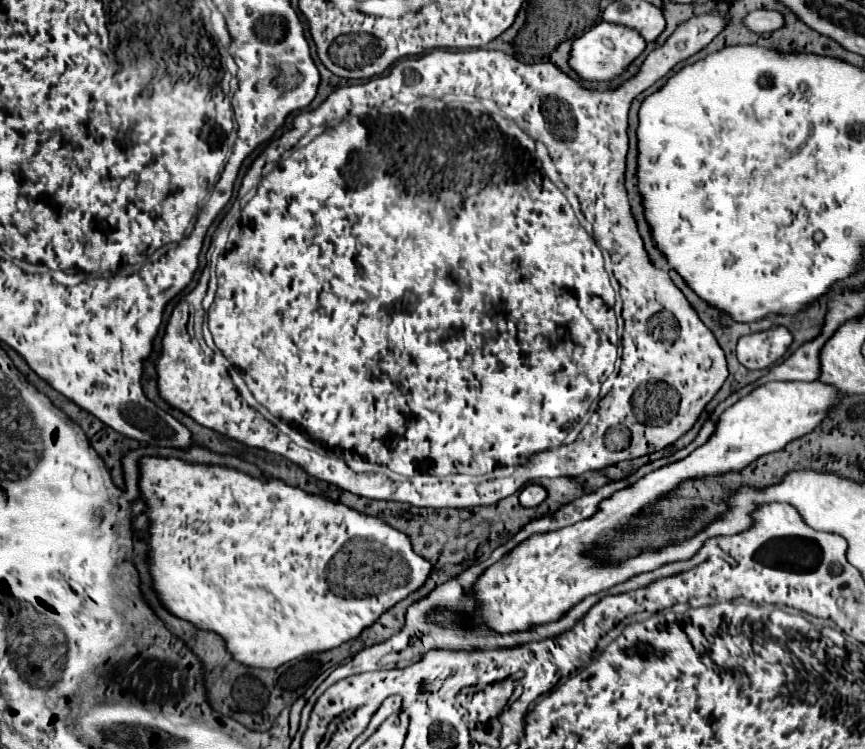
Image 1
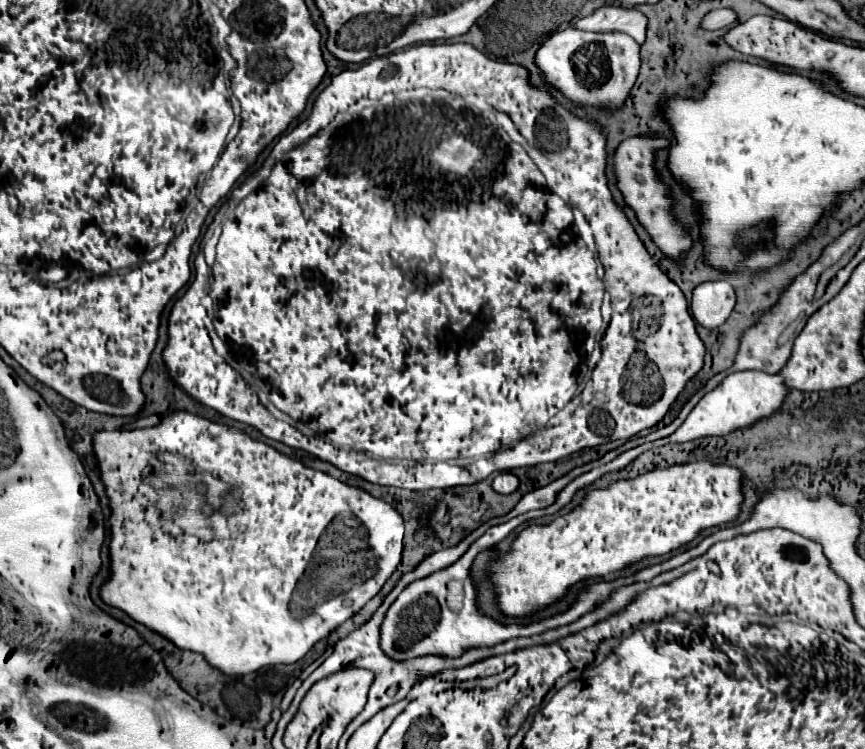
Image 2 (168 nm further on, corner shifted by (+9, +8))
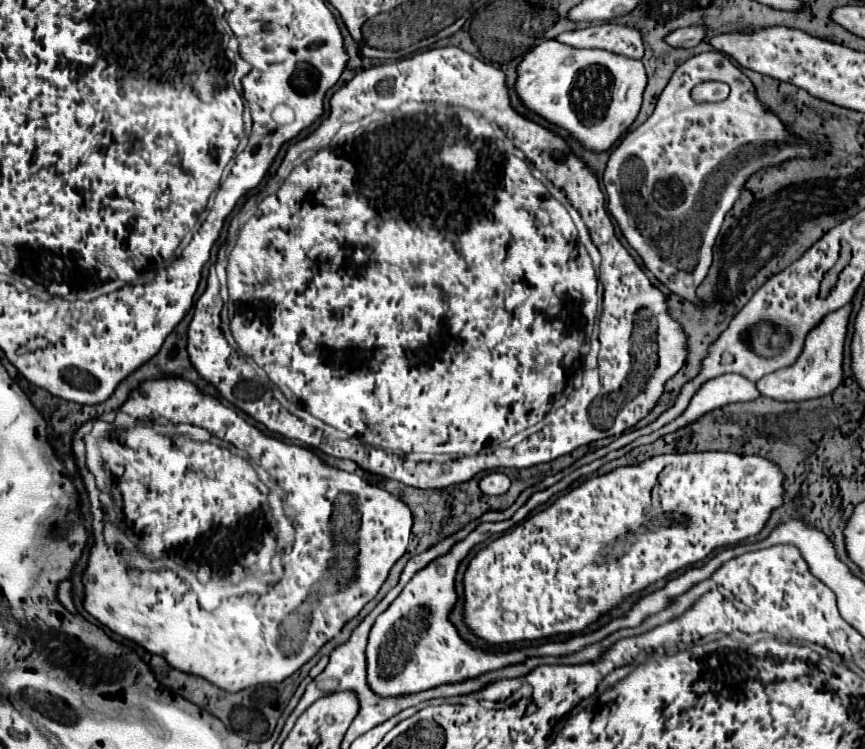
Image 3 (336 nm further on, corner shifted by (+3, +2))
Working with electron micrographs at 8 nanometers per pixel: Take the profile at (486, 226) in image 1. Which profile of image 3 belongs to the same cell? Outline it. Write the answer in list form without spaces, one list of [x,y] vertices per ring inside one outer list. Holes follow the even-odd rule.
[[[443,46],[443,48],[431,48],[431,49],[426,49],[426,50],[424,50],[424,51],[421,51],[421,52],[417,52],[417,53],[415,53],[415,54],[414,54],[414,55],[412,55],[412,56],[409,56],[409,57],[405,57],[405,58],[403,58],[403,59],[400,59],[400,60],[399,60],[399,61],[393,61],[393,62],[390,62],[390,61],[386,61],[386,62],[383,62],[383,63],[382,63],[382,64],[379,64],[379,65],[377,65],[377,66],[373,66],[373,68],[369,68],[369,70],[365,70],[365,72],[359,72],[359,76],[355,76],[355,78],[353,78],[353,80],[351,80],[351,82],[347,82],[347,84],[345,84],[345,86],[343,86],[343,88],[339,88],[339,90],[337,90],[337,92],[335,92],[335,94],[333,94],[333,98],[331,98],[331,114],[329,114],[329,118],[327,118],[327,120],[325,120],[325,122],[323,122],[323,124],[321,124],[321,126],[319,126],[319,128],[317,128],[317,130],[315,130],[315,132],[312,132],[312,133],[310,133],[310,134],[309,134],[309,135],[308,135],[308,136],[307,136],[307,137],[306,137],[306,138],[304,138],[304,139],[303,139],[303,140],[300,140],[300,141],[297,141],[297,142],[296,142],[296,143],[294,143],[294,144],[291,144],[291,145],[290,145],[290,146],[289,146],[289,148],[288,148],[288,150],[287,150],[287,152],[286,152],[286,155],[285,155],[285,157],[284,157],[284,159],[283,159],[283,161],[282,161],[282,163],[281,163],[281,165],[280,165],[280,167],[279,167],[279,168],[278,168],[278,170],[277,170],[277,172],[276,172],[276,174],[275,174],[275,175],[274,175],[274,176],[273,176],[273,177],[271,177],[271,178],[270,178],[270,179],[269,179],[269,181],[268,181],[268,182],[267,182],[267,188],[268,188],[268,189],[271,189],[271,190],[275,190],[275,189],[277,189],[277,192],[275,192],[275,194],[271,194],[271,196],[267,196],[267,198],[265,198],[265,200],[263,200],[263,202],[261,202],[261,204],[259,204],[259,208],[257,208],[257,212],[255,212],[255,216],[253,216],[253,218],[249,218],[249,220],[247,220],[247,224],[245,224],[245,226],[243,226],[243,228],[241,228],[241,232],[239,232],[239,238],[237,238],[237,244],[235,244],[235,248],[233,248],[233,250],[231,250],[231,254],[229,254],[229,266],[227,266],[227,284],[229,284],[229,302],[231,302],[231,306],[233,306],[233,314],[231,314],[231,330],[233,330],[233,335],[232,335],[232,333],[231,333],[231,330],[230,330],[230,328],[229,328],[229,327],[228,327],[228,325],[229,325],[229,324],[228,324],[228,323],[229,323],[229,322],[228,322],[228,320],[226,320],[226,319],[227,319],[227,318],[226,318],[226,317],[227,317],[227,316],[228,316],[228,315],[227,315],[227,311],[228,311],[228,307],[227,307],[227,305],[226,305],[226,304],[227,304],[227,303],[228,303],[228,289],[227,289],[227,288],[226,288],[226,287],[227,287],[227,286],[222,286],[222,288],[221,288],[221,284],[219,284],[219,278],[217,278],[217,272],[215,272],[215,268],[211,268],[211,270],[209,270],[209,280],[207,280],[207,287],[206,287],[206,288],[207,288],[207,290],[205,290],[205,292],[203,292],[203,294],[201,294],[201,296],[199,296],[199,300],[197,300],[197,302],[195,302],[195,312],[193,312],[193,322],[191,322],[191,324],[189,324],[189,332],[187,332],[187,338],[189,338],[189,344],[187,344],[187,350],[189,350],[189,358],[191,358],[191,362],[193,362],[193,366],[195,366],[195,368],[197,368],[197,372],[199,372],[199,374],[201,374],[201,376],[203,376],[203,378],[205,378],[205,380],[207,380],[207,382],[211,382],[211,384],[213,384],[213,386],[215,386],[215,388],[217,388],[217,390],[219,390],[219,394],[221,394],[221,396],[223,396],[223,398],[225,398],[225,400],[227,400],[227,402],[231,402],[231,404],[235,404],[235,406],[237,406],[237,408],[241,408],[241,410],[243,410],[243,412],[247,412],[247,414],[249,414],[249,416],[253,416],[253,418],[255,418],[255,420],[257,420],[257,422],[261,422],[261,424],[265,424],[265,426],[267,426],[267,428],[269,428],[269,430],[271,430],[271,432],[279,432],[279,434],[283,434],[283,436],[287,436],[287,438],[291,438],[291,436],[297,436],[297,438],[295,438],[295,440],[299,440],[299,442],[301,442],[301,444],[305,444],[305,446],[313,446],[313,448],[319,448],[319,450],[323,450],[323,452],[327,452],[327,454],[333,454],[333,456],[339,456],[339,458],[349,458],[349,460],[353,460],[353,462],[357,462],[357,464],[359,464],[359,466],[361,466],[361,468],[365,468],[365,470],[369,470],[369,472],[379,472],[379,474],[385,474],[385,476],[389,476],[389,478],[395,478],[395,480],[399,480],[399,482],[403,482],[403,484],[407,484],[407,486],[415,486],[415,488],[423,488],[423,490],[425,490],[425,488],[445,488],[445,486],[451,486],[451,482],[461,482],[461,480],[469,480],[469,478],[471,478],[471,476],[475,476],[475,474],[479,474],[479,472],[482,472],[482,471],[488,471],[488,470],[491,470],[491,469],[496,469],[496,468],[499,468],[499,467],[505,467],[505,468],[517,468],[517,469],[522,469],[522,468],[529,468],[529,466],[535,466],[535,464],[541,464],[541,462],[551,462],[551,460],[555,460],[555,458],[557,458],[557,456],[561,456],[561,454],[569,454],[569,452],[573,452],[573,450],[575,450],[575,448],[579,448],[579,446],[585,446],[585,444],[589,444],[589,442],[595,442],[595,440],[601,440],[601,438],[607,438],[607,436],[619,436],[619,434],[623,434],[623,432],[625,432],[625,430],[629,430],[629,429],[631,429],[631,428],[633,428],[633,427],[634,427],[634,426],[635,426],[635,425],[636,425],[636,424],[637,424],[637,422],[639,422],[639,420],[641,420],[641,418],[645,418],[645,416],[647,416],[647,414],[649,414],[649,410],[651,410],[651,408],[653,408],[653,406],[655,406],[655,404],[657,404],[657,400],[659,400],[659,396],[661,396],[661,394],[663,394],[663,384],[665,384],[665,382],[667,382],[667,380],[669,380],[669,378],[671,378],[671,376],[673,376],[673,374],[675,374],[675,372],[679,372],[679,368],[681,368],[681,366],[683,366],[683,362],[685,362],[685,356],[687,356],[687,350],[685,350],[685,336],[683,336],[683,330],[681,330],[681,326],[679,326],[679,324],[677,324],[677,322],[675,322],[675,320],[673,320],[673,318],[671,318],[671,316],[669,316],[669,314],[667,314],[667,304],[665,304],[665,298],[663,298],[663,294],[661,294],[661,292],[659,292],[659,290],[657,290],[657,288],[655,288],[655,286],[651,286],[651,280],[649,280],[649,278],[647,278],[647,276],[645,276],[645,272],[643,272],[643,270],[641,270],[641,268],[639,268],[639,266],[637,266],[637,262],[635,262],[635,260],[633,260],[633,258],[631,258],[631,254],[629,254],[629,252],[627,252],[627,250],[625,250],[625,248],[623,248],[623,244],[621,244],[621,242],[619,242],[619,240],[617,240],[617,238],[615,238],[615,234],[613,234],[613,224],[611,224],[611,218],[609,218],[609,214],[607,214],[607,210],[605,210],[605,198],[603,198],[603,194],[601,194],[601,190],[599,190],[599,182],[597,182],[597,178],[595,178],[595,174],[593,174],[593,172],[591,172],[591,170],[589,170],[589,168],[587,168],[587,166],[585,166],[585,164],[583,164],[583,162],[581,162],[581,160],[577,160],[577,158],[575,158],[575,156],[573,156],[573,154],[571,154],[571,152],[569,152],[569,146],[567,146],[567,142],[565,142],[565,140],[563,140],[563,138],[559,138],[559,136],[557,136],[557,134],[553,134],[553,132],[551,132],[551,130],[547,130],[547,128],[543,128],[543,126],[539,126],[539,124],[535,124],[535,122],[531,122],[531,120],[527,120],[527,118],[523,118],[523,116],[519,116],[519,114],[517,114],[517,112],[515,112],[515,110],[513,110],[513,108],[511,108],[511,104],[509,104],[509,94],[507,94],[507,88],[505,88],[505,76],[503,76],[503,72],[501,72],[501,70],[497,70],[497,68],[493,68],[493,66],[489,66],[489,64],[485,64],[485,62],[481,62],[481,60],[477,60],[477,58],[475,58],[475,56],[471,56],[471,54],[467,54],[467,52],[463,52],[463,50],[459,50],[459,48],[455,48],[455,46]],[[451,104],[455,104],[455,106],[451,106]],[[459,106],[463,106],[463,108],[459,108]],[[465,108],[467,108],[467,110],[465,110]],[[375,110],[376,110],[376,111],[375,111]],[[377,110],[378,110],[378,111],[377,111]],[[380,110],[381,110],[381,111],[380,111]],[[371,112],[373,112],[373,117],[372,117],[372,115],[371,115]],[[367,114],[370,114],[370,115],[367,115]],[[369,116],[371,116],[371,117],[372,117],[372,118],[368,118],[368,117],[369,117]],[[476,116],[479,116],[479,117],[480,117],[480,118],[481,118],[481,121],[482,121],[482,123],[483,123],[483,129],[481,129],[481,126],[479,126],[479,124],[477,124],[477,122],[479,122],[479,120],[475,120],[475,117],[476,117]],[[361,118],[365,118],[365,120],[363,120],[363,122],[361,122],[361,124],[359,124],[359,126],[357,126],[357,128],[355,128],[355,130],[353,130],[353,132],[339,132],[339,134],[337,134],[337,130],[335,130],[335,128],[339,128],[339,126],[341,126],[341,124],[347,124],[347,122],[355,122],[355,120],[361,120]],[[493,124],[496,124],[496,125],[497,125],[497,127],[499,127],[499,128],[501,128],[501,130],[503,130],[503,132],[505,132],[505,136],[507,136],[507,138],[509,138],[509,140],[511,140],[511,142],[513,142],[513,146],[515,146],[515,148],[519,148],[519,149],[516,149],[516,150],[515,150],[515,151],[516,151],[516,152],[515,152],[515,155],[516,155],[516,156],[517,156],[517,157],[519,157],[519,158],[520,158],[520,159],[523,159],[523,160],[526,160],[526,158],[527,158],[527,160],[529,160],[529,162],[531,162],[531,164],[533,164],[533,166],[535,166],[535,168],[537,168],[537,170],[539,170],[539,172],[541,172],[541,174],[543,174],[543,176],[547,176],[547,178],[549,178],[549,180],[551,180],[551,182],[555,182],[555,185],[554,185],[554,184],[552,184],[552,183],[551,183],[551,185],[550,185],[550,188],[548,188],[548,193],[547,193],[547,192],[545,192],[545,186],[543,186],[543,184],[541,184],[541,182],[539,182],[539,180],[535,180],[535,178],[533,178],[533,176],[531,176],[531,172],[529,172],[529,166],[527,166],[527,164],[523,164],[523,160],[519,160],[519,158],[515,158],[515,156],[513,156],[513,154],[509,154],[509,152],[501,152],[501,150],[499,150],[499,148],[497,148],[497,144],[495,144],[495,142],[493,142],[493,140],[491,140],[491,138],[489,138],[489,130],[488,130],[488,126],[489,126],[489,125],[490,125],[490,127],[492,127],[492,129],[494,129],[494,126],[493,126]],[[335,134],[337,134],[337,136],[335,136]],[[333,136],[335,136],[335,138],[333,138]],[[331,138],[333,138],[333,142],[331,142]],[[307,139],[309,139],[309,140],[307,140]],[[310,142],[319,142],[319,147],[310,147]],[[329,142],[331,142],[331,144],[329,144]],[[318,149],[319,149],[319,150],[318,150]],[[295,150],[296,150],[296,151],[298,151],[298,153],[300,153],[300,151],[301,151],[301,152],[302,152],[302,153],[303,153],[303,152],[305,152],[305,151],[308,151],[308,150],[311,150],[311,151],[313,151],[313,150],[314,150],[314,151],[316,151],[316,150],[317,150],[317,152],[315,152],[315,154],[313,154],[313,156],[311,156],[311,158],[309,158],[309,160],[307,160],[307,162],[303,162],[303,163],[302,163],[302,164],[299,164],[299,166],[296,166],[296,164],[297,164],[297,163],[296,163],[296,162],[294,162],[294,161],[298,161],[298,154],[297,154],[297,155],[296,155],[296,156],[295,156],[295,160],[294,160],[294,151],[295,151]],[[524,154],[525,154],[525,155],[524,155]],[[294,167],[295,167],[295,168],[294,168]],[[401,168],[403,168],[403,170],[401,170]],[[292,169],[293,169],[293,170],[292,170]],[[290,172],[291,172],[291,174],[290,174]],[[423,174],[451,174],[451,176],[453,176],[453,178],[459,178],[459,182],[443,182],[443,178],[423,178]],[[288,175],[289,175],[289,176],[288,176]],[[286,178],[287,178],[287,180],[286,180]],[[284,181],[285,181],[285,182],[284,182]],[[371,182],[375,182],[375,184],[379,184],[379,182],[381,182],[381,184],[379,184],[379,186],[375,186],[375,184],[371,184]],[[471,182],[475,182],[475,184],[473,184],[473,186],[471,186]],[[280,187],[281,187],[281,188],[280,188]],[[278,189],[279,189],[279,190],[278,190]],[[545,194],[547,194],[547,195],[546,195],[546,196],[545,196]],[[551,196],[552,196],[552,197],[554,197],[554,198],[551,198]],[[555,199],[557,199],[557,200],[558,200],[558,201],[559,201],[559,202],[557,202],[557,200],[555,200]],[[563,206],[564,206],[564,207],[565,207],[565,208],[566,208],[566,210],[565,210],[565,208],[563,208]],[[567,211],[568,211],[568,213],[569,213],[569,214],[570,214],[570,216],[569,216],[569,214],[567,214]],[[571,217],[572,217],[572,220],[571,220]],[[573,222],[574,222],[574,224],[573,224]],[[575,226],[576,226],[576,228],[577,228],[577,230],[578,230],[578,242],[577,242],[577,230],[575,230]],[[475,236],[477,236],[477,238],[475,238]],[[581,245],[583,245],[583,246],[585,246],[585,247],[586,247],[586,249],[587,249],[587,252],[588,252],[588,253],[589,253],[589,255],[590,255],[590,257],[591,257],[591,258],[592,258],[592,260],[593,260],[593,264],[594,264],[594,265],[593,265],[593,266],[594,266],[594,267],[595,267],[595,269],[596,269],[596,270],[599,270],[599,282],[601,282],[601,284],[603,284],[603,286],[598,286],[598,287],[599,287],[599,290],[603,290],[603,308],[601,308],[601,316],[599,316],[599,342],[601,342],[601,350],[599,350],[599,360],[597,360],[597,368],[595,368],[595,372],[593,372],[593,374],[585,374],[585,376],[583,376],[583,386],[581,386],[581,388],[575,388],[575,390],[573,390],[573,394],[569,394],[569,396],[567,396],[567,402],[565,402],[565,404],[563,404],[563,408],[561,408],[561,410],[559,410],[559,412],[557,412],[557,413],[556,413],[556,412],[551,412],[551,413],[550,413],[550,414],[547,414],[547,412],[549,412],[549,410],[551,410],[551,406],[549,406],[549,402],[551,402],[551,398],[553,398],[553,396],[555,396],[555,394],[561,394],[561,392],[563,392],[563,390],[565,390],[565,386],[567,386],[567,370],[569,370],[569,368],[571,368],[571,366],[573,366],[573,364],[575,364],[575,360],[579,360],[579,358],[581,358],[581,356],[585,356],[585,354],[587,354],[587,350],[589,350],[589,336],[587,336],[587,330],[589,330],[589,324],[593,324],[593,320],[595,320],[595,314],[597,314],[597,276],[595,276],[595,270],[593,270],[593,266],[591,266],[591,260],[589,260],[589,256],[587,256],[587,252],[585,252],[585,248],[583,248],[583,246],[581,246]],[[503,252],[505,252],[505,258],[503,258]],[[219,290],[220,290],[220,295],[221,295],[221,296],[219,296]],[[221,298],[222,298],[222,301],[223,301],[223,302],[221,302]],[[211,302],[213,302],[213,304],[211,304]],[[223,303],[224,303],[224,312],[222,312],[222,315],[221,315],[221,310],[223,310]],[[533,312],[537,312],[537,314],[533,314]],[[531,314],[533,314],[533,316],[537,316],[537,318],[533,318],[533,316],[531,316]],[[221,318],[222,318],[222,321],[223,321],[223,320],[224,320],[224,322],[223,322],[223,323],[224,323],[224,328],[222,328],[222,330],[223,330],[223,332],[221,332]],[[226,321],[227,321],[227,322],[226,322]],[[537,330],[539,330],[539,332],[537,332]],[[223,333],[224,333],[224,336],[223,336]],[[233,336],[235,336],[235,341],[234,341],[234,338],[233,338]],[[225,339],[226,339],[226,340],[225,340]],[[227,342],[228,342],[228,343],[229,343],[229,344],[230,344],[230,345],[231,345],[231,346],[232,346],[232,347],[233,347],[233,348],[234,348],[234,349],[237,349],[237,345],[236,345],[236,343],[235,343],[235,342],[237,342],[237,344],[239,344],[239,348],[241,348],[241,352],[243,352],[243,354],[245,354],[245,356],[251,356],[251,358],[253,358],[253,360],[255,360],[255,362],[257,362],[257,364],[259,364],[259,366],[261,366],[261,368],[263,368],[263,370],[265,370],[265,372],[267,372],[267,374],[269,374],[269,378],[271,378],[271,382],[273,382],[273,384],[277,384],[277,386],[279,386],[279,388],[281,388],[281,390],[283,390],[283,392],[285,392],[285,396],[287,396],[287,398],[289,398],[289,400],[295,400],[295,402],[294,402],[294,403],[295,403],[295,404],[296,404],[296,407],[297,407],[297,409],[299,409],[299,410],[298,410],[298,411],[297,411],[297,413],[294,413],[294,414],[289,414],[289,410],[287,410],[287,408],[283,408],[283,406],[281,406],[281,404],[279,404],[279,402],[277,402],[277,400],[275,400],[275,396],[273,396],[273,394],[271,394],[271,386],[269,386],[269,382],[267,382],[267,380],[265,380],[265,378],[263,378],[263,376],[261,376],[261,374],[259,374],[259,372],[257,372],[257,370],[255,370],[255,368],[253,368],[253,366],[249,366],[249,364],[245,364],[245,360],[243,360],[243,358],[241,358],[241,356],[239,356],[239,354],[237,354],[237,352],[235,352],[235,350],[233,350],[233,348],[231,348],[231,346],[229,346],[229,344],[227,344]],[[647,354],[655,354],[655,356],[651,356],[651,358],[647,358]],[[643,356],[645,356],[645,358],[647,358],[647,362],[645,362],[645,360],[641,360],[641,358],[643,358]],[[507,364],[509,364],[509,366],[507,366]],[[259,376],[261,376],[261,378],[259,378]],[[641,380],[643,380],[643,382],[641,382]],[[545,414],[547,414],[547,415],[546,415],[546,416],[545,416]],[[543,416],[545,416],[545,418],[544,418],[544,419],[543,419]],[[310,417],[315,417],[315,418],[319,418],[319,423],[315,423],[315,424],[313,424],[313,422],[312,422],[312,423],[311,423],[311,422],[310,422]],[[539,420],[543,420],[543,421],[542,421],[542,422],[540,422],[540,423],[538,423],[538,424],[536,424],[536,425],[535,425],[535,426],[533,426],[533,427],[529,427],[529,428],[527,428],[527,426],[531,426],[531,424],[535,424],[535,422],[539,422]],[[561,420],[563,420],[563,422],[561,422]],[[565,422],[567,422],[567,424],[565,424]],[[525,428],[527,428],[527,429],[526,429],[526,430],[525,430]],[[521,430],[525,430],[525,439],[524,439],[524,440],[523,440],[523,441],[521,441],[521,442],[520,442],[520,443],[518,443],[518,444],[517,444],[517,445],[515,445],[515,446],[513,446],[513,447],[505,447],[505,446],[503,446],[503,445],[502,445],[502,443],[501,443],[501,442],[505,442],[505,440],[509,440],[509,438],[511,438],[511,436],[513,436],[513,434],[517,434],[517,432],[521,432]],[[601,430],[603,430],[603,432],[605,432],[605,436],[603,436],[603,434],[601,434]],[[579,434],[581,434],[581,438],[579,438]],[[299,436],[301,436],[301,438],[299,438]],[[307,436],[309,436],[309,438],[307,438]],[[311,436],[313,436],[313,438],[311,438]],[[327,436],[329,436],[329,438],[327,438]],[[332,437],[333,437],[333,438],[332,438]],[[321,438],[323,438],[323,440],[321,440]],[[325,438],[327,438],[327,440],[325,440]],[[433,438],[437,438],[437,440],[433,440]],[[567,438],[569,438],[569,440],[567,440]],[[311,440],[313,440],[313,444],[307,444],[307,442],[311,442]],[[349,446],[351,446],[351,448],[353,448],[353,446],[355,446],[355,450],[349,450]],[[327,448],[329,448],[329,450],[327,450]],[[409,452],[412,452],[412,453],[411,453],[411,454],[410,454],[410,459],[411,459],[411,462],[407,462],[407,458],[397,458],[397,456],[401,456],[401,454],[409,454]],[[419,452],[427,452],[427,454],[453,454],[453,456],[463,456],[463,454],[477,454],[477,456],[463,456],[463,458],[447,458],[447,462],[423,462],[423,460],[422,460],[422,459],[423,459],[423,457],[424,457],[424,456],[425,456],[425,455],[426,455],[426,454],[423,454],[423,453],[419,453]],[[453,468],[457,468],[457,470],[453,470]]]

